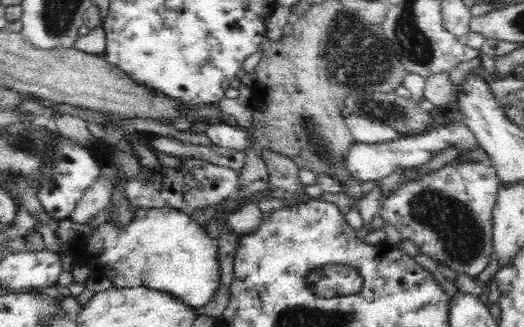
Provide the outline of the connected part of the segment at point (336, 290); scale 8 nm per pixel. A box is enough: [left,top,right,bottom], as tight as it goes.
[306,264,364,297]

